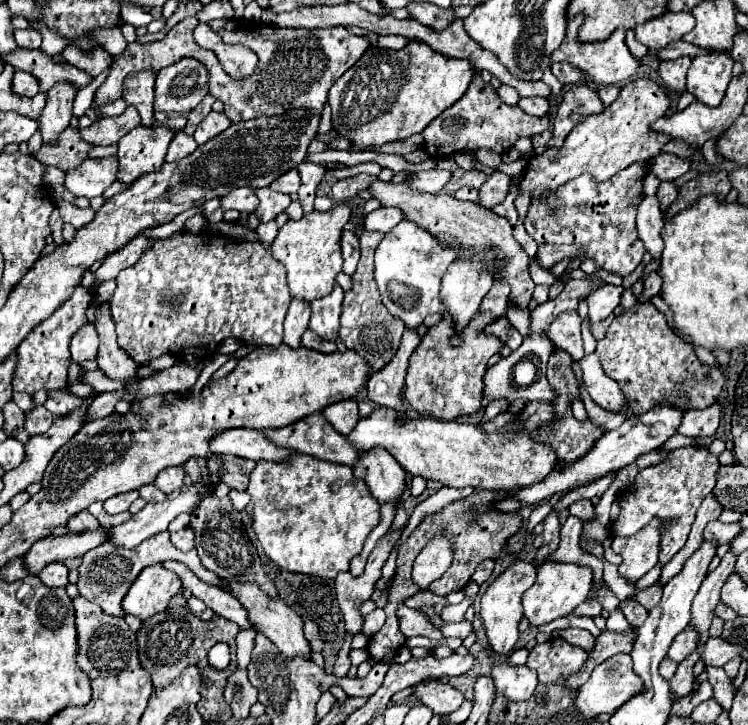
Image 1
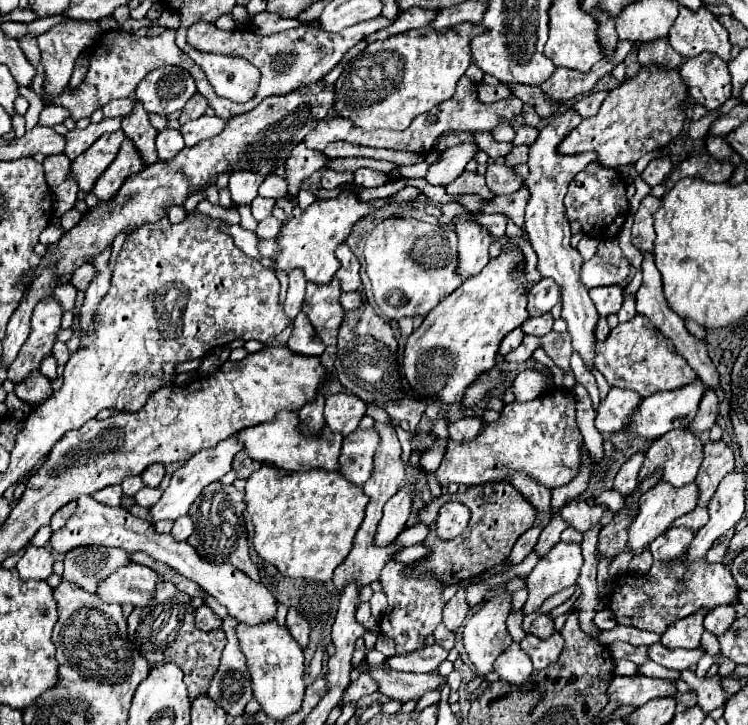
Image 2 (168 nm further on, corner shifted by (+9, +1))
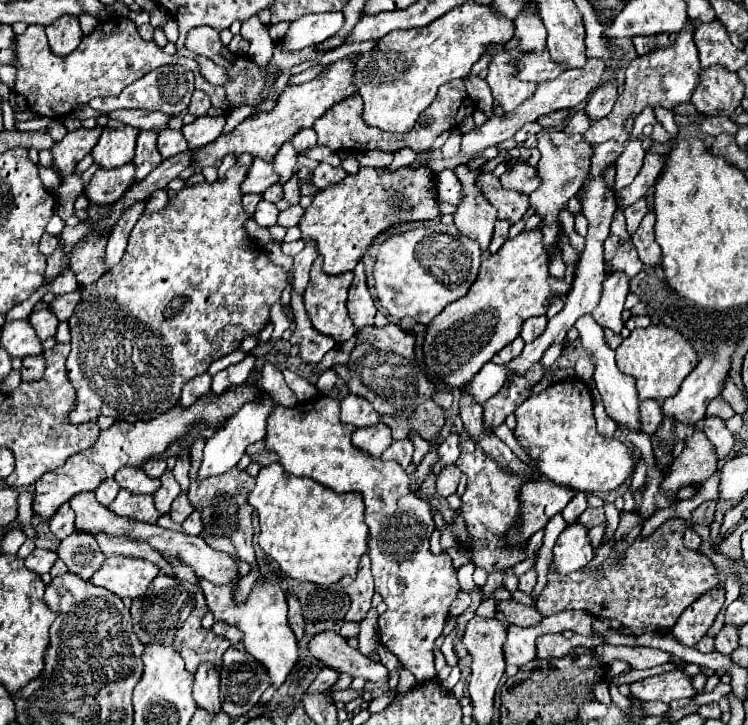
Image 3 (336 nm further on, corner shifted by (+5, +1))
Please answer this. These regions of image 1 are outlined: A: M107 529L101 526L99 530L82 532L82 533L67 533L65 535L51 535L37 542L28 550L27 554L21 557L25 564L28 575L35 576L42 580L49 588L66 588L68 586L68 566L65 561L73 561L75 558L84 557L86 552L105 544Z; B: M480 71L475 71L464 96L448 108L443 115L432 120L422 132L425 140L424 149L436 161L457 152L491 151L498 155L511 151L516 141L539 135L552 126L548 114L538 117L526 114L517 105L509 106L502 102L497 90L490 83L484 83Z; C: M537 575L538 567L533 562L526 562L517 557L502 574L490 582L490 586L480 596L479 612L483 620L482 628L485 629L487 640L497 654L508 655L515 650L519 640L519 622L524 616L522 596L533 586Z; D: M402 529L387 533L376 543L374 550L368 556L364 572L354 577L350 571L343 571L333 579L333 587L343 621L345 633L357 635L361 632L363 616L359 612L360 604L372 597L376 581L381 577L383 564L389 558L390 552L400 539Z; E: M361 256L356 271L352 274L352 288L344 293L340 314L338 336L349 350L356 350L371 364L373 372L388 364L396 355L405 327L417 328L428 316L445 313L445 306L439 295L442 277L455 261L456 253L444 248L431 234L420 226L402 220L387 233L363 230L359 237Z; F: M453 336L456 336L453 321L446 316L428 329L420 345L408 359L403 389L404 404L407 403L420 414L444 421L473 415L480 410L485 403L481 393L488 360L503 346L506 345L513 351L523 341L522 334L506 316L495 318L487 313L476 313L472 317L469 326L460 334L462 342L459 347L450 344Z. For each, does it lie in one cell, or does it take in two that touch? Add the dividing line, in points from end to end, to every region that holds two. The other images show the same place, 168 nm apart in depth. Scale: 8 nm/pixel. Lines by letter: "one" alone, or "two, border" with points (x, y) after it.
A: two, border (63, 563), (61, 561), (52, 561), (37, 576)
B: one
C: one
D: one
E: two, border (385, 233), (375, 248), (372, 273), (383, 305), (393, 315), (399, 317), (405, 326)
F: two, border (495, 318), (482, 330), (486, 334), (495, 335), (504, 345)

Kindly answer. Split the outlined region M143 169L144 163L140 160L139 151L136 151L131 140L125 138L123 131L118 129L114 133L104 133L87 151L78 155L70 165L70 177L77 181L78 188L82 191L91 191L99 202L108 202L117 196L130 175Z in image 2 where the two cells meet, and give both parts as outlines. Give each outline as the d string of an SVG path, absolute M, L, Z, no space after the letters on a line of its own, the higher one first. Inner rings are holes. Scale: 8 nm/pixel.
M121 129L114 133L104 133L87 151L78 155L70 165L70 177L78 183L78 188L90 192L95 181L111 166L124 143L125 134Z
M125 138L119 154L112 161L111 166L97 178L95 185L91 188L91 193L99 199L99 202L108 202L117 196L121 186L130 175L139 173L143 169L144 163L140 160L139 151L136 151L131 140Z

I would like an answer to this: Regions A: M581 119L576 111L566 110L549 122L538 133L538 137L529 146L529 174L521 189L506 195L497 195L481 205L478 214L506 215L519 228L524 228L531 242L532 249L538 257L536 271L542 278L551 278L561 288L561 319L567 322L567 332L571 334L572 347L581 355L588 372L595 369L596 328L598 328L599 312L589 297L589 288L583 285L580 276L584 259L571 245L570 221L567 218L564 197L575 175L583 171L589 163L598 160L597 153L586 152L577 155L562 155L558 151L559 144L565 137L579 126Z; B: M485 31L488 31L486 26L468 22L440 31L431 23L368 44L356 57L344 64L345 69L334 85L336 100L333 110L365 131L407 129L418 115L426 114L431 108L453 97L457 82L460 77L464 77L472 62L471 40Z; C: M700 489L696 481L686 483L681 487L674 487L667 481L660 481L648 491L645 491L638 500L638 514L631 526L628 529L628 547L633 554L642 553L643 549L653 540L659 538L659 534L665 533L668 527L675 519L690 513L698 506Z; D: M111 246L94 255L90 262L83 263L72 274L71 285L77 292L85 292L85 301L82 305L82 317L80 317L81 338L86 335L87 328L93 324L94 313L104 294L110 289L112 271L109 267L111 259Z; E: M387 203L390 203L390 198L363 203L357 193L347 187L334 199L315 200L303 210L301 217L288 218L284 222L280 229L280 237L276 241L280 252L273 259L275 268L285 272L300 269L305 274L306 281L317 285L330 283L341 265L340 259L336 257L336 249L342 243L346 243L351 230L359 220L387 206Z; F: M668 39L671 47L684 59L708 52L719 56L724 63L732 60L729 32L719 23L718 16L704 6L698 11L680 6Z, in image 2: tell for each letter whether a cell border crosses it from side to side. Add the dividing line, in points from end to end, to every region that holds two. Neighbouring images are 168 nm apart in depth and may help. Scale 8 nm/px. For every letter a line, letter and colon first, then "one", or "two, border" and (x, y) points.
A: two, border (523, 186), (528, 194), (526, 205), (523, 208), (524, 227)
B: one
C: one
D: two, border (89, 262), (93, 265), (95, 273), (88, 287), (83, 291)
E: one
F: one

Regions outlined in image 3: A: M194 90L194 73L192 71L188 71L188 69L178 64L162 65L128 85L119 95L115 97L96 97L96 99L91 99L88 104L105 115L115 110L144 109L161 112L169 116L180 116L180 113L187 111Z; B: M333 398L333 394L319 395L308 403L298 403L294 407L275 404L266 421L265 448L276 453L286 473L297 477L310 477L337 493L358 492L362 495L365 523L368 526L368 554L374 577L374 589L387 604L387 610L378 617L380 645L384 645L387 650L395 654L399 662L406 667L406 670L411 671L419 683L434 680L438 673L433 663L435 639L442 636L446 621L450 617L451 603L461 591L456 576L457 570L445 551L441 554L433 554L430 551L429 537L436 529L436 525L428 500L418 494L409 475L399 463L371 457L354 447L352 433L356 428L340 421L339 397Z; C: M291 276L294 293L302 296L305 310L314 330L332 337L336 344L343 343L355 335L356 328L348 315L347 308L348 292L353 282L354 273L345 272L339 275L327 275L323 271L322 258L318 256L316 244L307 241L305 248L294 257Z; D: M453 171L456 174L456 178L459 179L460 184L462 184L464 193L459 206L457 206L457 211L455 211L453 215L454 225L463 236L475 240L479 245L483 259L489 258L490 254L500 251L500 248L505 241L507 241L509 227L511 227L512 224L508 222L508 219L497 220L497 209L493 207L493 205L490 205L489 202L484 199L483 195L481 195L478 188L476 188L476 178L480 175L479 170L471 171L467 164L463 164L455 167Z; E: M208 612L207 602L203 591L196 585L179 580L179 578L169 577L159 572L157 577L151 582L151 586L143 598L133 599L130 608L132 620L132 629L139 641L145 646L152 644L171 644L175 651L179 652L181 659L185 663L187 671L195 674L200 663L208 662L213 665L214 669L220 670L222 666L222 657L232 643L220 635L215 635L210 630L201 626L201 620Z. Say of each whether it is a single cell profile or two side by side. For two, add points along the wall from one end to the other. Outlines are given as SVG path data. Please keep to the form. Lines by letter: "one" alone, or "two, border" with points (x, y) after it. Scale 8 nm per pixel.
A: one
B: one
C: two, border (318, 256), (312, 262), (308, 282), (302, 296)
D: two, border (497, 220), (493, 225), (492, 235), (487, 248), (490, 253)
E: one

